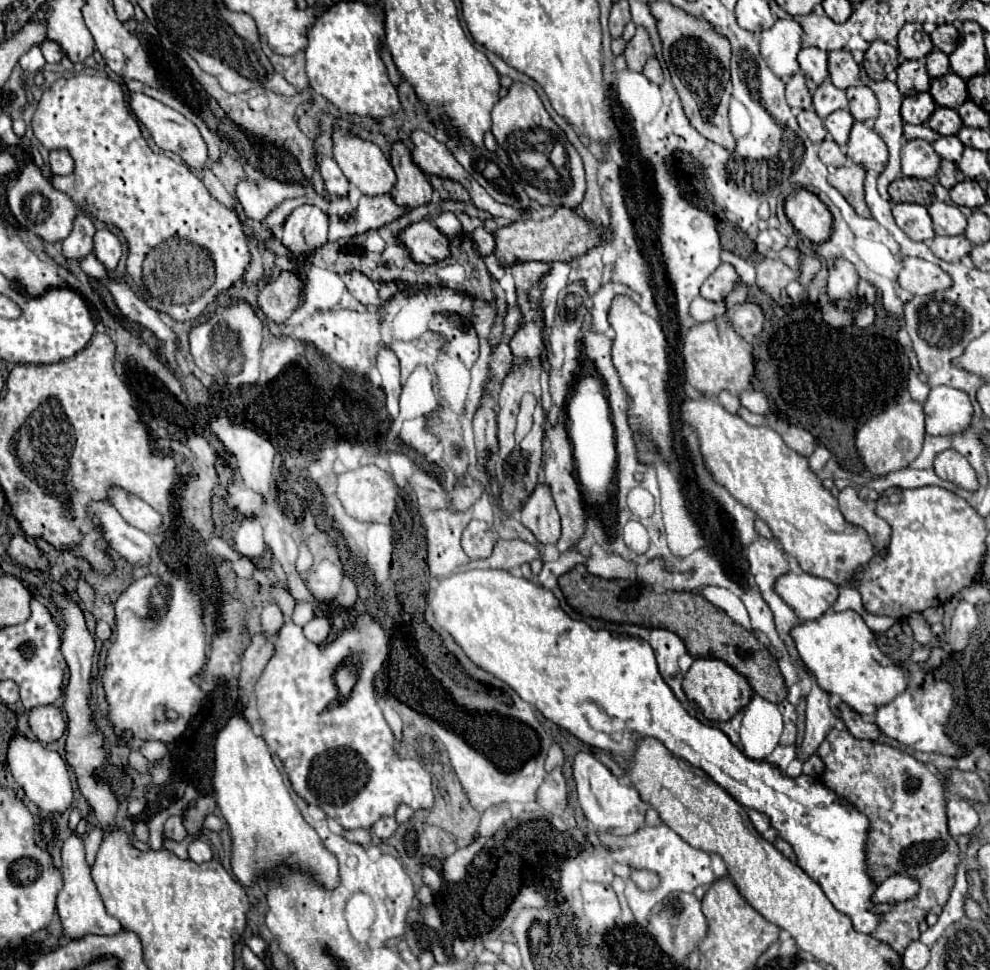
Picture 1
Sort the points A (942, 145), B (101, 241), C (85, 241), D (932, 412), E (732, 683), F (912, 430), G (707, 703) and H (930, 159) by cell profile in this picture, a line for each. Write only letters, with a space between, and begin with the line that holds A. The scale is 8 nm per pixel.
A
B
C
D
E G
F
H

